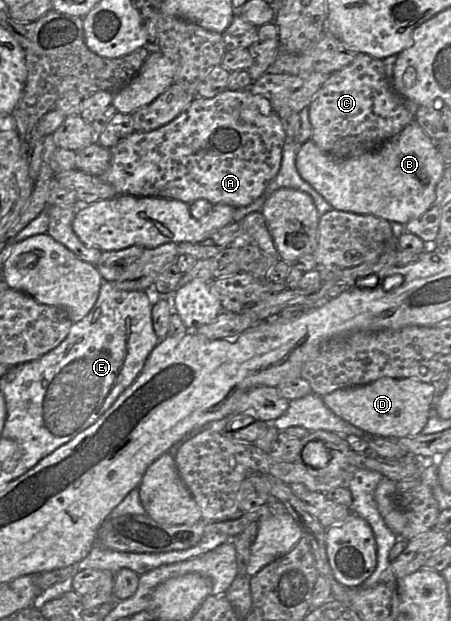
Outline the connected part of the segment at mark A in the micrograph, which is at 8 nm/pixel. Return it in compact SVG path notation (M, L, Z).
M226 89L213 98L196 96L184 112L182 112L170 123L158 129L149 132L133 131L130 135L122 139L119 143L110 149L110 166L108 170L99 178L113 186L118 195L129 194L134 196L162 197L180 200L189 205L198 199L205 199L208 200L211 204L227 204L235 208L245 207L259 198L263 194L267 185L278 174L281 167L283 147L286 140L287 135L281 118L267 98L252 93L250 89Z

